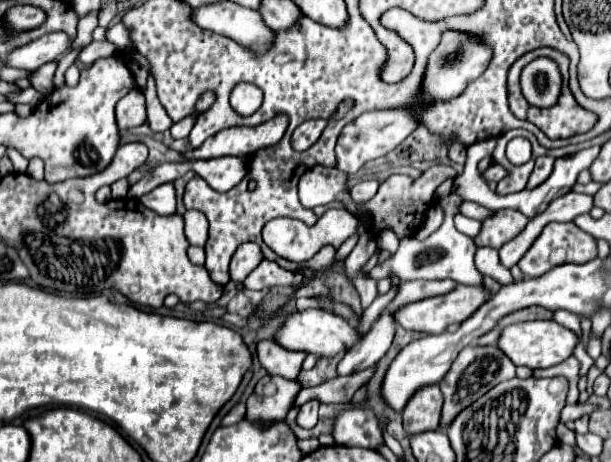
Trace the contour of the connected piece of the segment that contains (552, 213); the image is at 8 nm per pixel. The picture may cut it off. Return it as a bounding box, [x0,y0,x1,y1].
[540,193,594,225]

